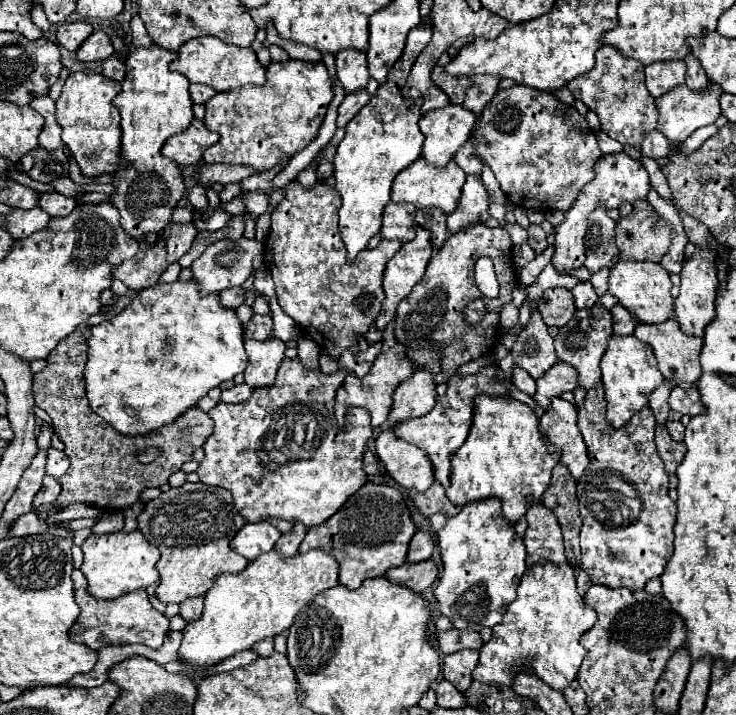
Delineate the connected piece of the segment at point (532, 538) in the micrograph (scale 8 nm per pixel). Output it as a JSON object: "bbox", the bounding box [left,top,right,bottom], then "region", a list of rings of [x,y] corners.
{"bbox":[472,500,596,692],"region":[[[532,500],[528,506],[528,512],[526,512],[526,520],[528,520],[528,530],[524,534],[524,544],[528,550],[526,572],[516,590],[516,600],[506,606],[502,622],[492,628],[494,634],[492,634],[490,642],[486,642],[482,646],[480,660],[478,660],[476,670],[472,672],[472,678],[474,680],[492,680],[492,684],[496,684],[496,686],[510,686],[512,678],[520,672],[520,668],[528,666],[536,676],[540,676],[554,690],[564,692],[570,686],[570,682],[576,678],[578,668],[584,660],[586,648],[580,644],[580,636],[584,632],[588,632],[588,628],[596,622],[596,612],[594,612],[594,608],[586,606],[584,598],[576,592],[574,570],[564,556],[562,532],[560,532],[560,524],[558,524],[558,518],[554,516],[554,512],[546,506],[542,506],[540,500]]]}

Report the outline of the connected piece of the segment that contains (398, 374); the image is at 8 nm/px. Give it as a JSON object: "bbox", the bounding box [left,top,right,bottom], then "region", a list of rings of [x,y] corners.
{"bbox":[336,348,414,426],"region":[[[390,348],[390,350],[382,352],[374,360],[370,372],[364,378],[356,378],[356,376],[348,374],[344,384],[336,392],[336,420],[338,420],[338,424],[344,426],[344,414],[346,414],[346,410],[350,406],[362,406],[362,408],[370,410],[372,426],[382,426],[388,420],[388,414],[390,414],[390,408],[392,408],[394,390],[398,388],[398,384],[402,380],[412,376],[412,372],[414,372],[414,362],[406,356],[406,352],[400,350],[400,348]]]}

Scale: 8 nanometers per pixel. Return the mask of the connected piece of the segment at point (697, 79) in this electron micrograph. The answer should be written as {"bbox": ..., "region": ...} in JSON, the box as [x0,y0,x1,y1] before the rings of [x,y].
{"bbox":[684,54,708,90],"region":[[[688,54],[684,62],[686,62],[686,68],[688,68],[686,70],[686,86],[690,90],[702,90],[702,88],[706,88],[708,76],[706,76],[702,64],[698,64],[698,58],[692,56],[692,54]]]}

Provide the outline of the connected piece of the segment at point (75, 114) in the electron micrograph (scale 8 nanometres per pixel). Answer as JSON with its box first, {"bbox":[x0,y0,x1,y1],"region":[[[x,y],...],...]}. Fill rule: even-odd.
{"bbox":[56,70,120,176],"region":[[[82,70],[72,72],[62,88],[62,94],[56,102],[56,120],[62,126],[62,140],[70,148],[72,156],[76,158],[80,170],[84,176],[98,176],[98,174],[112,174],[120,166],[120,114],[112,106],[112,98],[120,94],[120,84],[116,80],[110,80],[98,72]]]}

